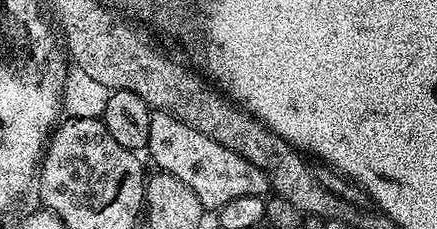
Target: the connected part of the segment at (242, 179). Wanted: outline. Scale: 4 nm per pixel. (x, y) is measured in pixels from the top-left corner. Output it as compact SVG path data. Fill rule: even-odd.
M152 113L146 152L152 155L159 171L174 174L178 182L186 182L186 186L198 194L198 202L202 202L206 210L218 210L226 206L226 202L234 202L234 198L264 196L270 188L269 173L258 170L258 166L246 162L246 158L238 158L234 150L218 146L218 142L206 138L206 134L198 134L198 130L179 124L170 114Z

